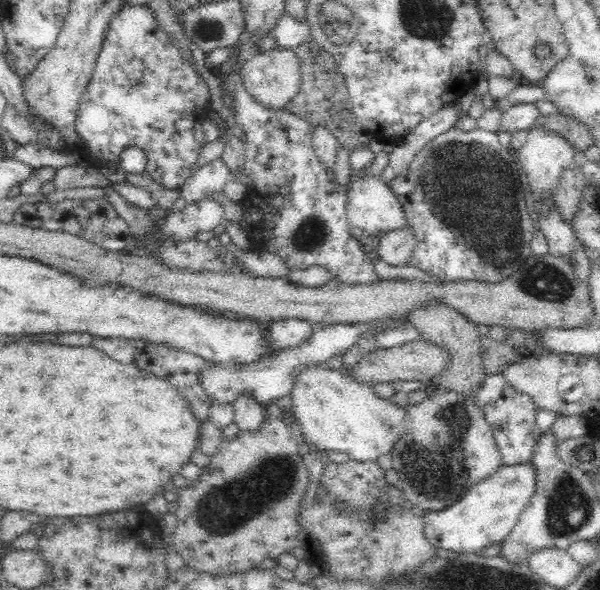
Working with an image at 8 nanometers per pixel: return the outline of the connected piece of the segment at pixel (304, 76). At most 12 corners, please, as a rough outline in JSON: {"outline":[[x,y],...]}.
{"outline":[[299,45],[298,92],[283,107],[346,150],[370,135],[332,55]]}

